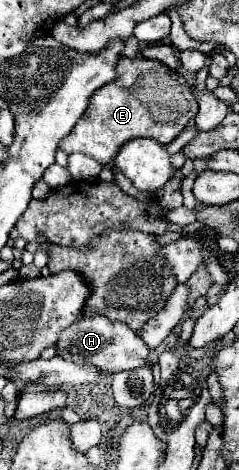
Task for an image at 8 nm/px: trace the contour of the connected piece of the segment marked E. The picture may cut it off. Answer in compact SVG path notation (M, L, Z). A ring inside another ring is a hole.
M122 56L118 62L118 78L94 92L84 118L80 118L74 130L60 142L60 150L66 154L82 152L100 164L110 164L128 140L154 138L168 144L186 128L196 112L198 104L182 76L168 70L166 64L158 60Z

